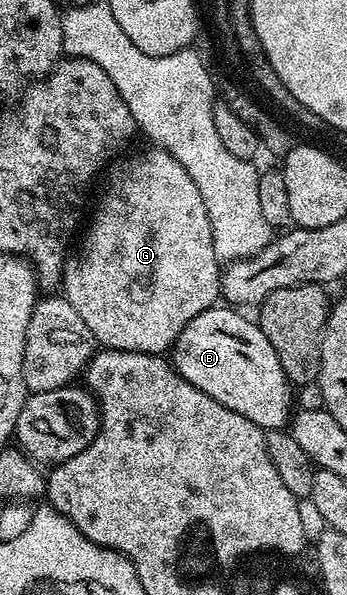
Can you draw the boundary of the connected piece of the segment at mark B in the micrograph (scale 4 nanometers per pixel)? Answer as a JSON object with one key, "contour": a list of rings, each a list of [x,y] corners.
{"contour":[[[215,304],[210,310],[199,312],[171,347],[171,361],[195,388],[207,392],[211,400],[219,400],[223,408],[247,416],[251,424],[262,430],[283,430],[290,425],[295,394],[271,340],[263,336],[260,325],[244,318],[240,309],[229,304]]]}

